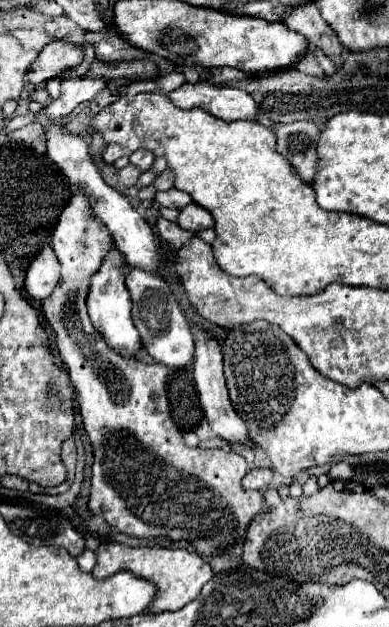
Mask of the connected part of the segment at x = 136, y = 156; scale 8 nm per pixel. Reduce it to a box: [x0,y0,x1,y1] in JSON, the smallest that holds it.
[129,149,155,171]

